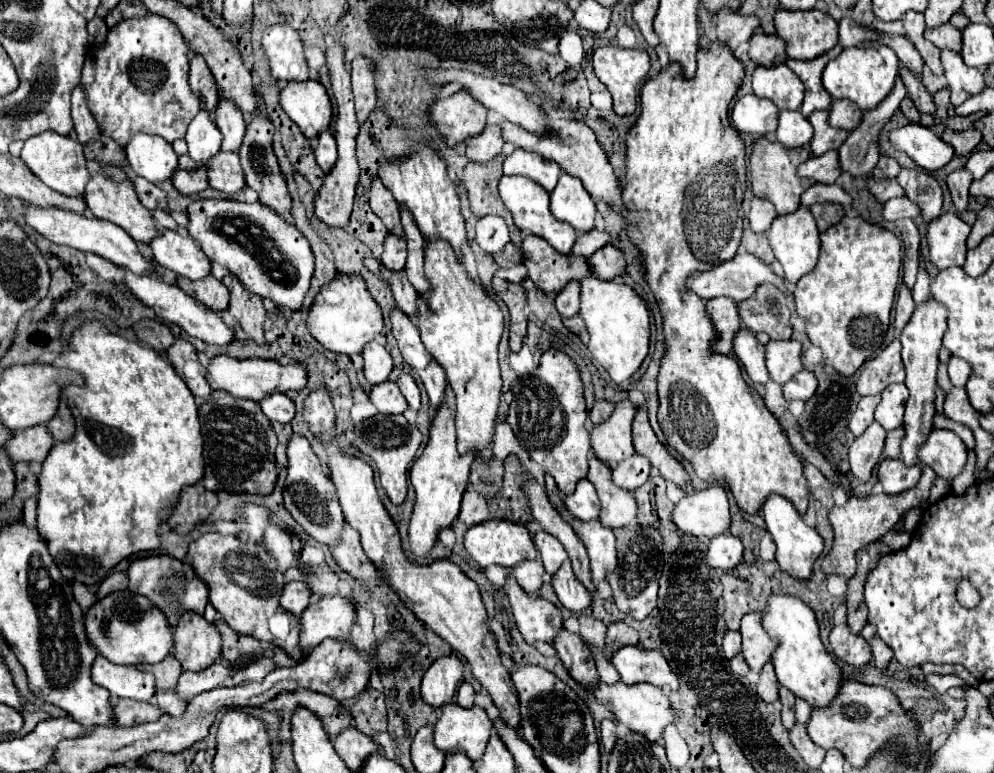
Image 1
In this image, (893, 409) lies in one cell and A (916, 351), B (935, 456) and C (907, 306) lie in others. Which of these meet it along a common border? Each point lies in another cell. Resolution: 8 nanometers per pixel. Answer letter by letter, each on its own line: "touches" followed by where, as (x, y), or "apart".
A: touches (905, 401)
B: apart
C: apart

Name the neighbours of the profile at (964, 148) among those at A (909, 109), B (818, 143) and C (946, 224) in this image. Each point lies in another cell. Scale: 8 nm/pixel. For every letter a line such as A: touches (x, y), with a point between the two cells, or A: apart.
A: apart
B: apart
C: apart

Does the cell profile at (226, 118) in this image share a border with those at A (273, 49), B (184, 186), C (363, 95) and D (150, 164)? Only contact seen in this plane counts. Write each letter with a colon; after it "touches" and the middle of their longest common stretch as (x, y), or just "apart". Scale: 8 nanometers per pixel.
A: apart
B: apart
C: apart
D: apart

